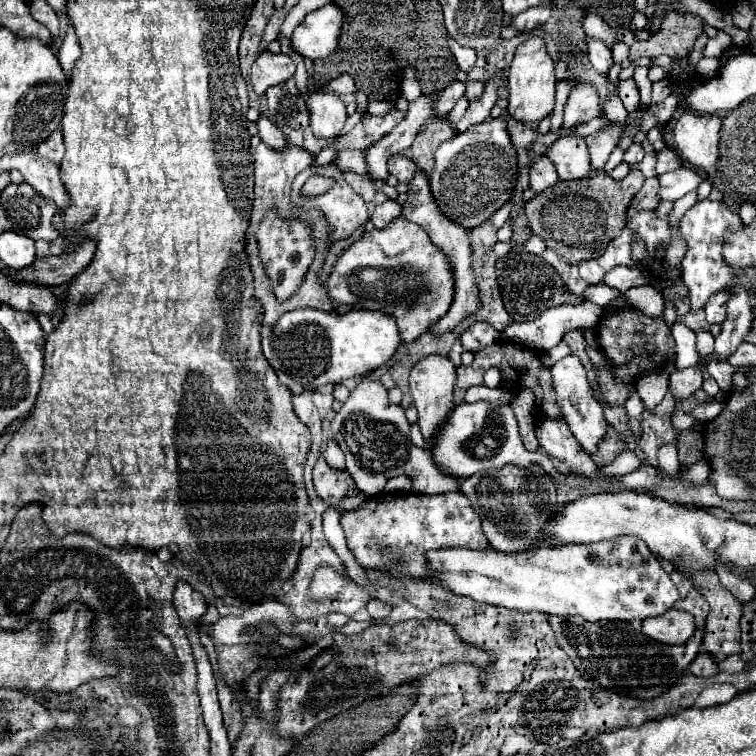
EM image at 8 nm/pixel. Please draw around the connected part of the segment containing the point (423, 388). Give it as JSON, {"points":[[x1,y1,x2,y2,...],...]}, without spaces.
{"points":[[446,355,424,357,414,369,410,369,410,391,412,391,414,405,418,409,418,425,426,443,430,443,436,427,444,423,450,413,454,383,456,383,456,367,454,363,450,363,450,357]]}

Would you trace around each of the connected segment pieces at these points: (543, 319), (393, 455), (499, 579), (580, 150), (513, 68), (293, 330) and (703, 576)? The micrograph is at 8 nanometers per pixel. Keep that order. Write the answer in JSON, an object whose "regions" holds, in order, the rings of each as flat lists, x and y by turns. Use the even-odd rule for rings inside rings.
{"regions":[[[584,301,584,303,578,303,578,305,566,305,566,307,550,307,538,319,526,321,526,323,508,323,498,333,500,333,502,339,514,341,514,343,524,343,526,347,532,347,532,349,538,349,538,351,550,351,552,347,556,347,560,343,560,339,564,337,566,331,594,327,600,319,600,311,602,311,602,307,598,307,590,301]],[[362,379,362,383,350,393,342,409,336,413,332,421,332,433,346,455,346,469,350,471,358,489,370,497,382,493,390,477,402,473,418,477,418,487,414,487,418,493,434,495,458,491,460,487,456,477,444,475,440,469,434,467,426,449,420,449,410,443,408,419,404,415,404,409,388,401,386,389,380,381]],[[622,535,610,541,598,541,588,545,564,545,564,547,538,547,532,551,518,553,500,553,494,549,470,551,462,547,430,551,428,561,432,571,442,579,442,587,450,589,456,595,466,595,474,601,500,605,506,609,518,611,540,611,546,615,572,617,580,615,586,621,598,623,602,619,610,621,634,621,646,617,664,615,678,601,678,591,670,575,662,569,658,559,652,555,646,543,638,537]],[[562,137,546,149,546,157,554,163,560,179,590,177,588,149,582,137]],[[538,37,528,39,526,43,522,43,516,49,514,61,508,69,506,89,508,89,508,107,506,109,514,121,536,123,536,121,542,121,546,115,552,113,556,77,554,77,554,63,552,63,542,39,538,39]],[[296,309,282,315,272,329,262,329,262,351,276,369,280,383,292,393,320,389,326,383,342,383,388,363,402,343,392,317,384,311,370,309,352,309,344,315]],[[712,571,712,573,698,573,694,577,690,577,692,585,706,597,706,601,710,603,710,613,708,613,708,619,706,619,706,627,704,627,704,639,702,639,702,645,704,645,704,651,710,653,716,661,728,657,728,655,738,655,740,653,740,643,738,643,738,627,740,627,740,617,742,617,742,605,732,597,730,591,726,591,720,581,718,581,718,575]]]}

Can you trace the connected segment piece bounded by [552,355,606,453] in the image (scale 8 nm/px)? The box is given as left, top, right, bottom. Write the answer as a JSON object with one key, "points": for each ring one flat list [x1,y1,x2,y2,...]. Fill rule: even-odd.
{"points":[[576,355,560,359,558,363,552,365,552,379,554,379,554,389,558,391,558,405,562,409,562,415,566,417,572,435,578,439,578,443,584,447,586,453,594,453,598,441,606,433,606,419,602,413,602,405,596,401,594,389,586,377,582,361]]}

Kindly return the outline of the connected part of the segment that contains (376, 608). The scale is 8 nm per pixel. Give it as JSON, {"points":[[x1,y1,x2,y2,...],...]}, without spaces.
{"points":[[370,599,370,603,366,605,366,609,368,609,368,613,370,613,372,619,384,619,384,617,390,615,392,605,382,603,382,601,378,601,378,599]]}

